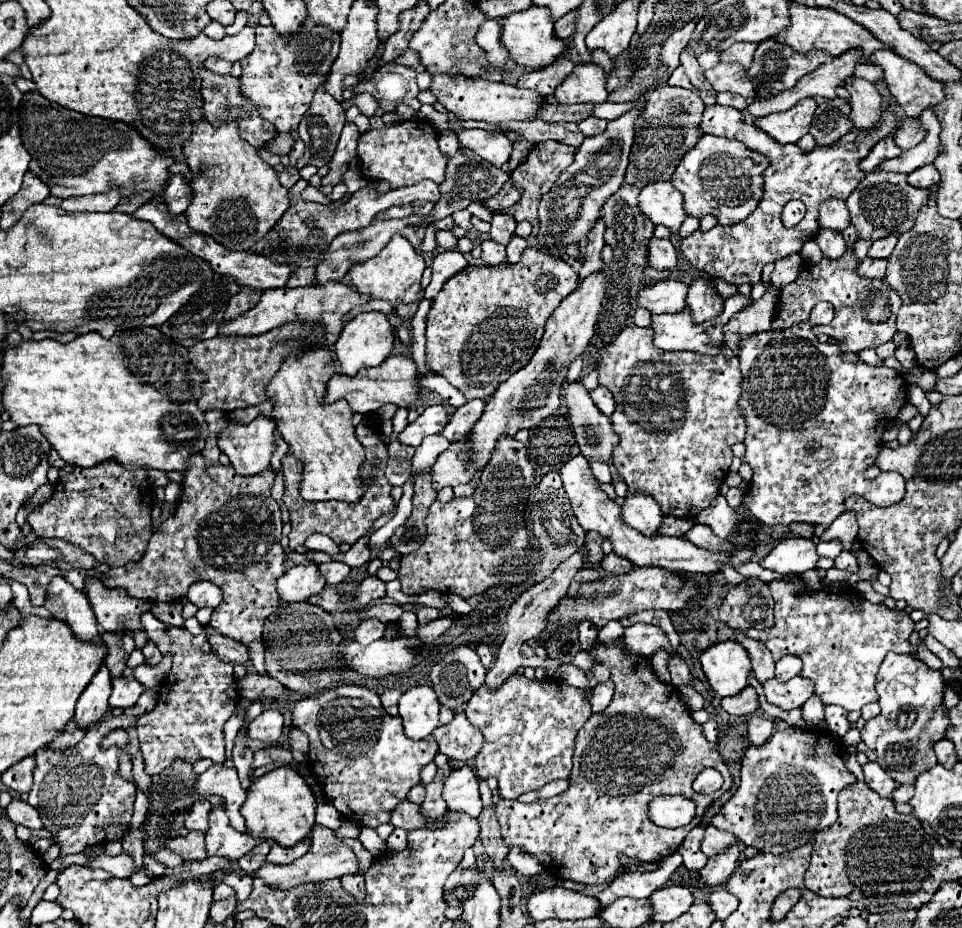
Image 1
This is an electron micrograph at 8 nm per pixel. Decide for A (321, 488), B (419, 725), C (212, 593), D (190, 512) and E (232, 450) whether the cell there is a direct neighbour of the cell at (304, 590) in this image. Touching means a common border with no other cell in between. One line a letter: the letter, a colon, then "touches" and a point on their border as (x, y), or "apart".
A: apart
B: apart
C: apart
D: touches (275, 586)
E: apart

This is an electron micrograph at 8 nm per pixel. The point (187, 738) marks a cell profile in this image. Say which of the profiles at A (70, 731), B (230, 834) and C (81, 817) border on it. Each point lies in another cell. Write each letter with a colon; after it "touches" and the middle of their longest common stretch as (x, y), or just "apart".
A: apart
B: apart
C: touches (137, 731)

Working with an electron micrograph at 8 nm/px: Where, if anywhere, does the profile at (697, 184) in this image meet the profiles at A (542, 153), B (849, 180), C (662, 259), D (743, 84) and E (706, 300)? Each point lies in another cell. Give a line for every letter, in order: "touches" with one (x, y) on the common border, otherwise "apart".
A: apart
B: touches (761, 174)
C: apart
D: apart
E: apart

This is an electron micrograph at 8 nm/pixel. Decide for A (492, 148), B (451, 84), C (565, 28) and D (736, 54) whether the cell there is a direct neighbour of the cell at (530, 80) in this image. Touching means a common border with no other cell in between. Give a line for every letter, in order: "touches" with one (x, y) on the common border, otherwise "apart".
A: apart
B: touches (532, 90)
C: apart
D: apart

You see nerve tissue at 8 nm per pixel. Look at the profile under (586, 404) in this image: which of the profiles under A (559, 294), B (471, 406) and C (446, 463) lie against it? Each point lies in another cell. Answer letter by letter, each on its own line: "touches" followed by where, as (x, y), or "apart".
A: apart
B: apart
C: touches (561, 388)

